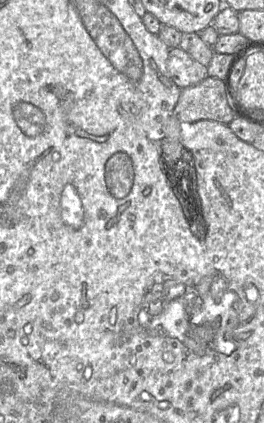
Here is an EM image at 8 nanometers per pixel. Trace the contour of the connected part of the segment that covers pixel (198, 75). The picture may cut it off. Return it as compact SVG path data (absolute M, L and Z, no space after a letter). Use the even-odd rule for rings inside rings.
M179 46L170 48L167 68L180 88L195 85L208 77L207 66L197 62Z

